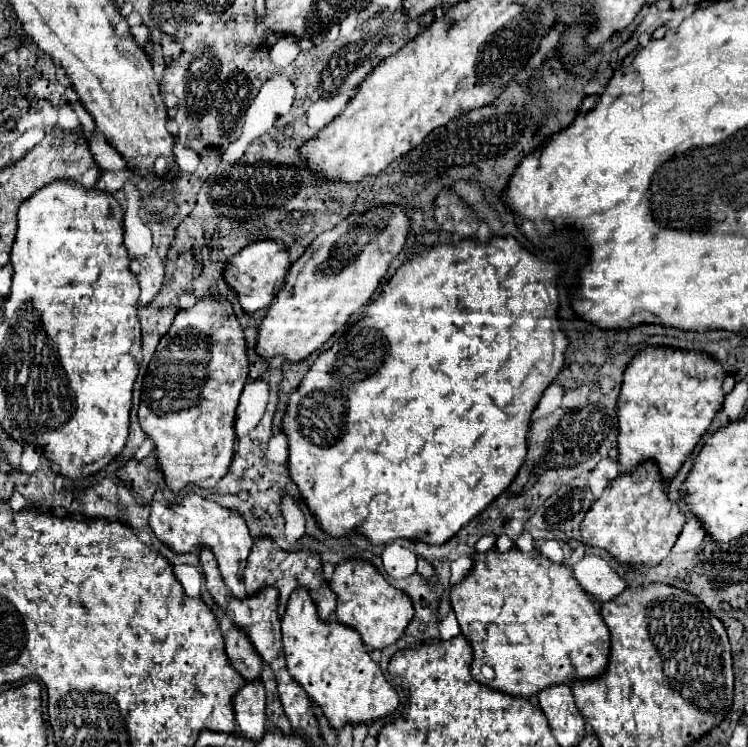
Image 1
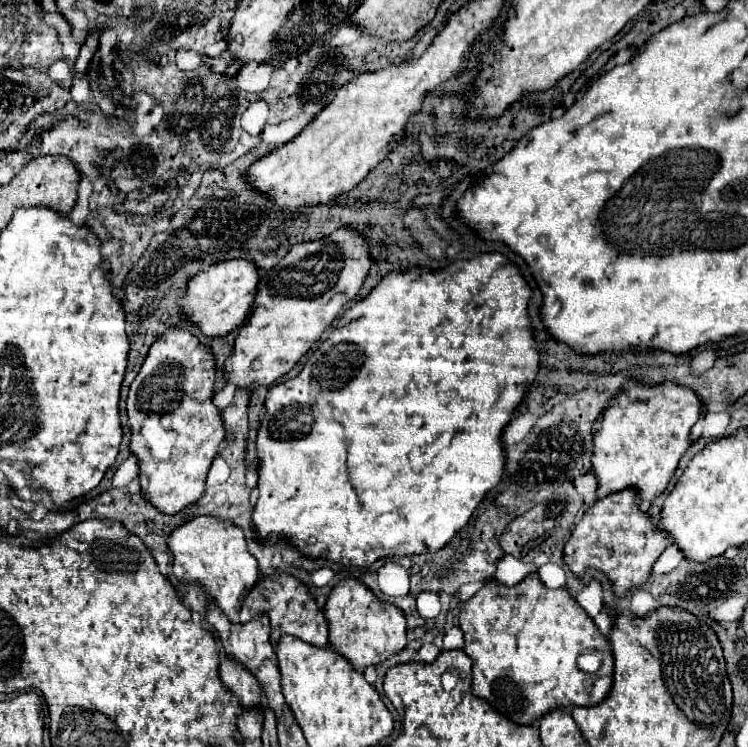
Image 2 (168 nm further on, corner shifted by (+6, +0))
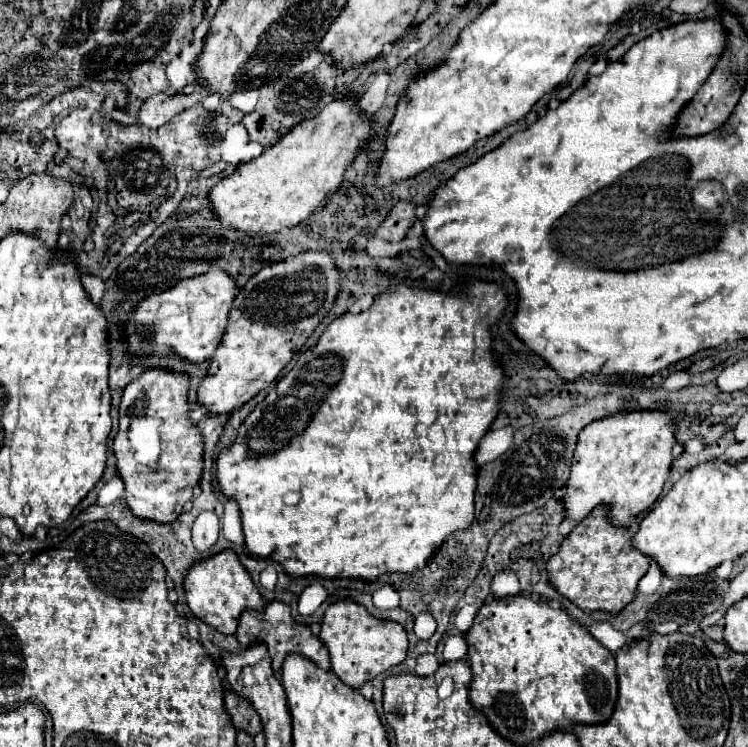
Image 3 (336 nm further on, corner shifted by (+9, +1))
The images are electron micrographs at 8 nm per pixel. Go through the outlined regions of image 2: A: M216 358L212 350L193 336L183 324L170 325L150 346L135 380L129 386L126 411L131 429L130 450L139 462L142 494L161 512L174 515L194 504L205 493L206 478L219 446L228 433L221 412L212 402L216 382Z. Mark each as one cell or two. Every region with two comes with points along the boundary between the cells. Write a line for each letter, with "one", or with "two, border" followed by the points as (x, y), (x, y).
A: one

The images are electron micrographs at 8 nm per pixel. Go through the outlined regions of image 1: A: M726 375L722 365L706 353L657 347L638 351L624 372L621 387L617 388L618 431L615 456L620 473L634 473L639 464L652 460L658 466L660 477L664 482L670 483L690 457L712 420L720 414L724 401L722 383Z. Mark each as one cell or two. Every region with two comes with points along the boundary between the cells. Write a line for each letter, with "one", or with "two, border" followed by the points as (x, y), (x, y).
A: one

